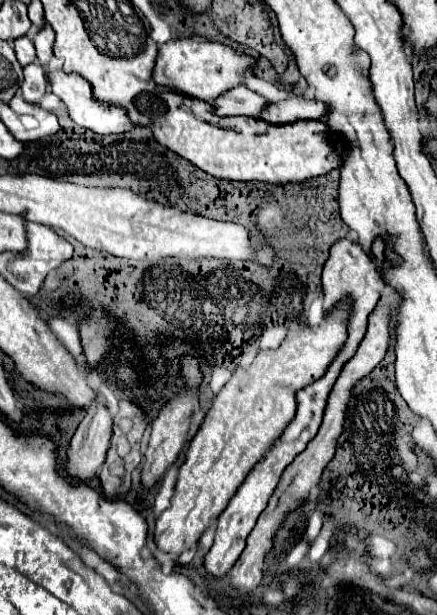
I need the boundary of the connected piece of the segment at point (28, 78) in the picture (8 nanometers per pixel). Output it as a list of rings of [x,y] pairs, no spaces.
[[[30,63],[24,67],[24,83],[22,83],[22,97],[30,103],[38,103],[40,97],[48,91],[48,77],[40,65]]]

